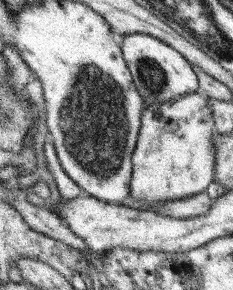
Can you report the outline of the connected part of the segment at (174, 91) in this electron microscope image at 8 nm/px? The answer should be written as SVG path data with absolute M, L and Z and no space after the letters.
M125 34L120 37L120 50L123 61L131 74L133 85L144 106L175 100L179 96L198 90L196 74L191 64L165 42L160 42L157 38L152 38L147 34Z

